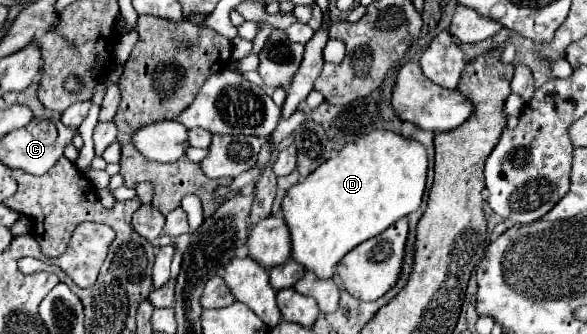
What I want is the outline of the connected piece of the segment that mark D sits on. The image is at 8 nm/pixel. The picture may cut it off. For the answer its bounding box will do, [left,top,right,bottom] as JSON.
[282,130,426,278]

